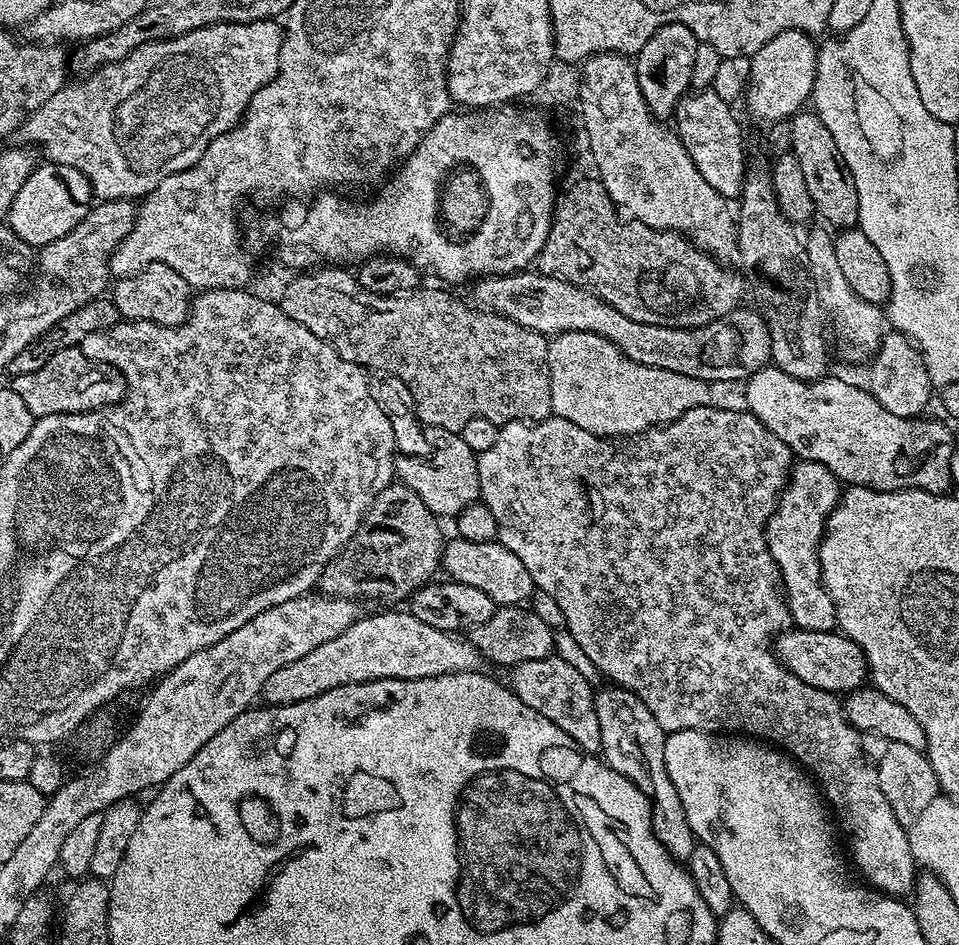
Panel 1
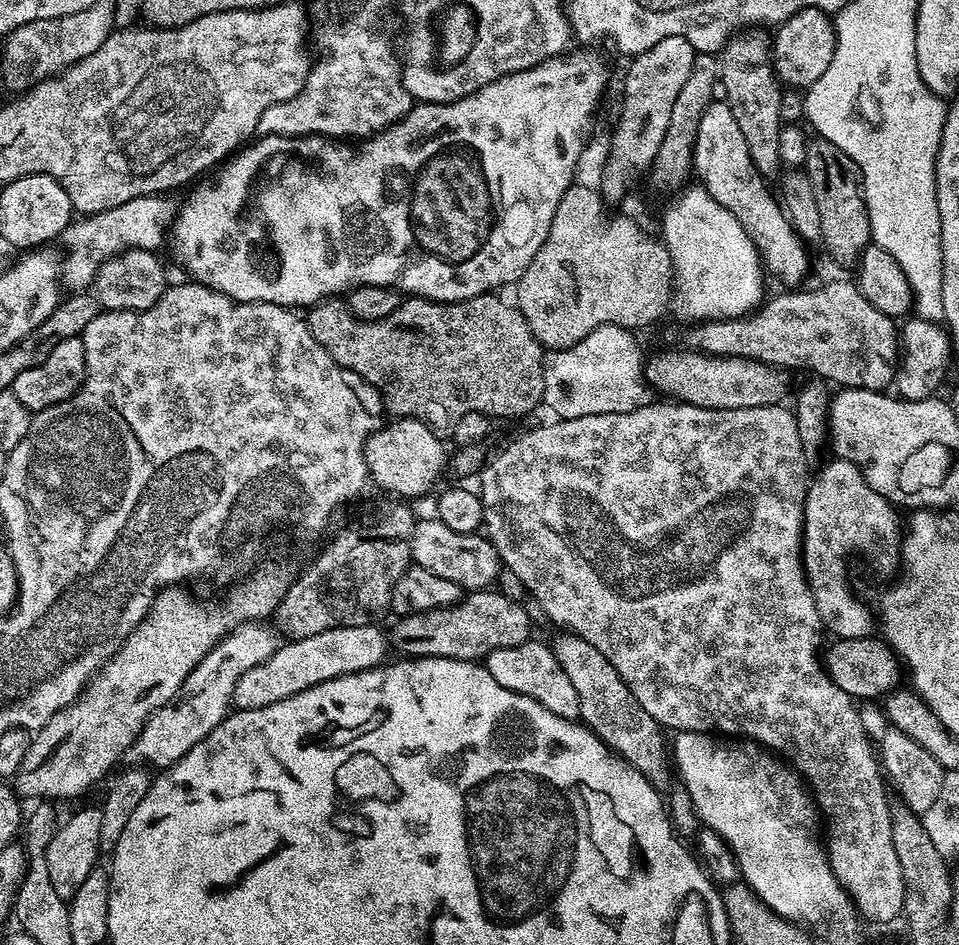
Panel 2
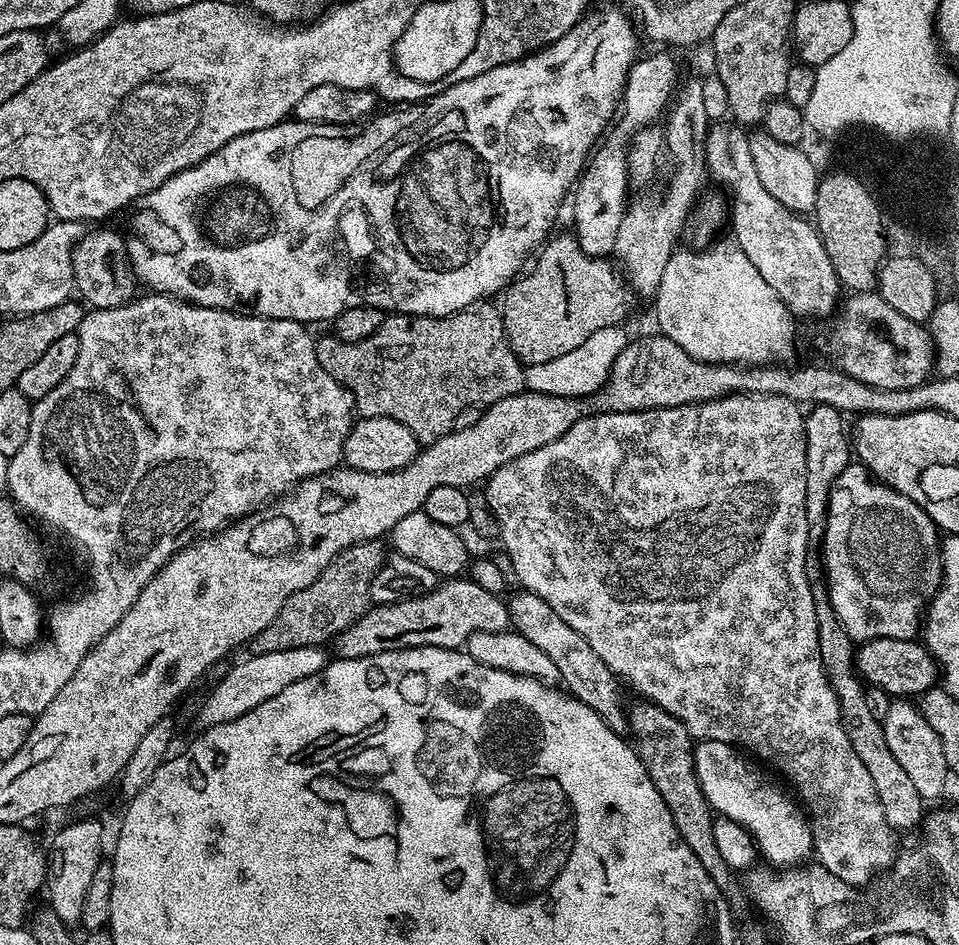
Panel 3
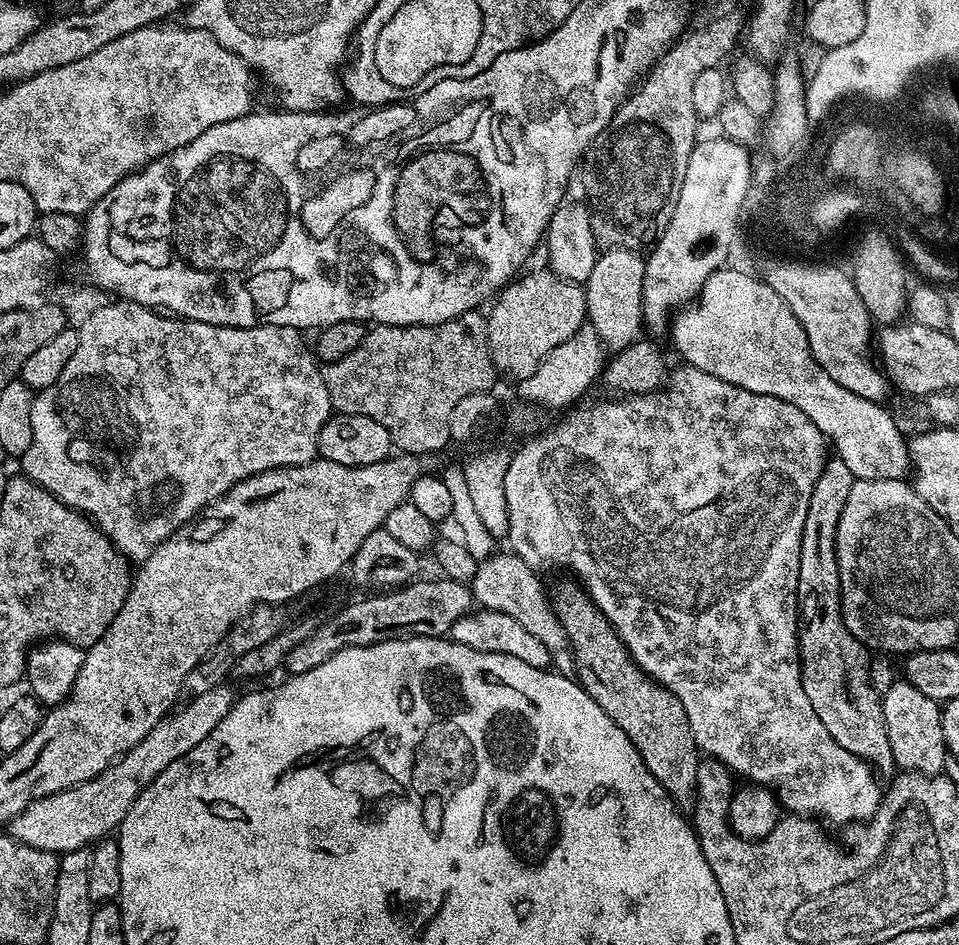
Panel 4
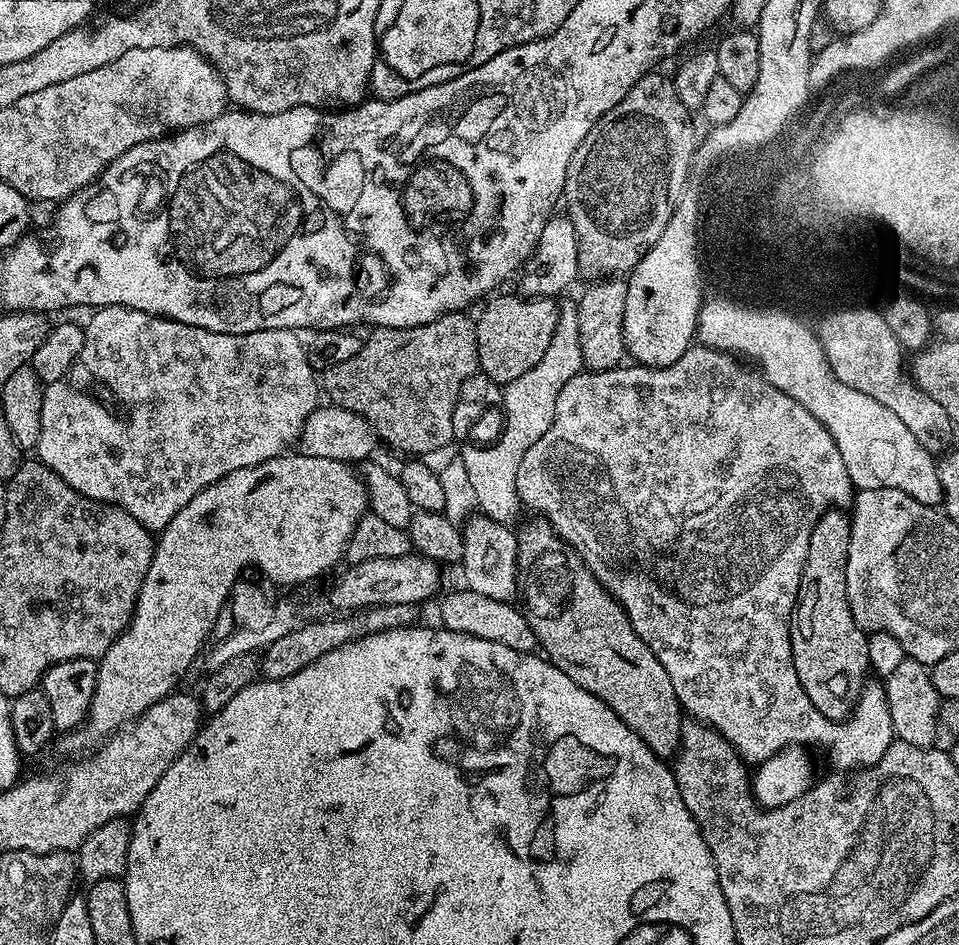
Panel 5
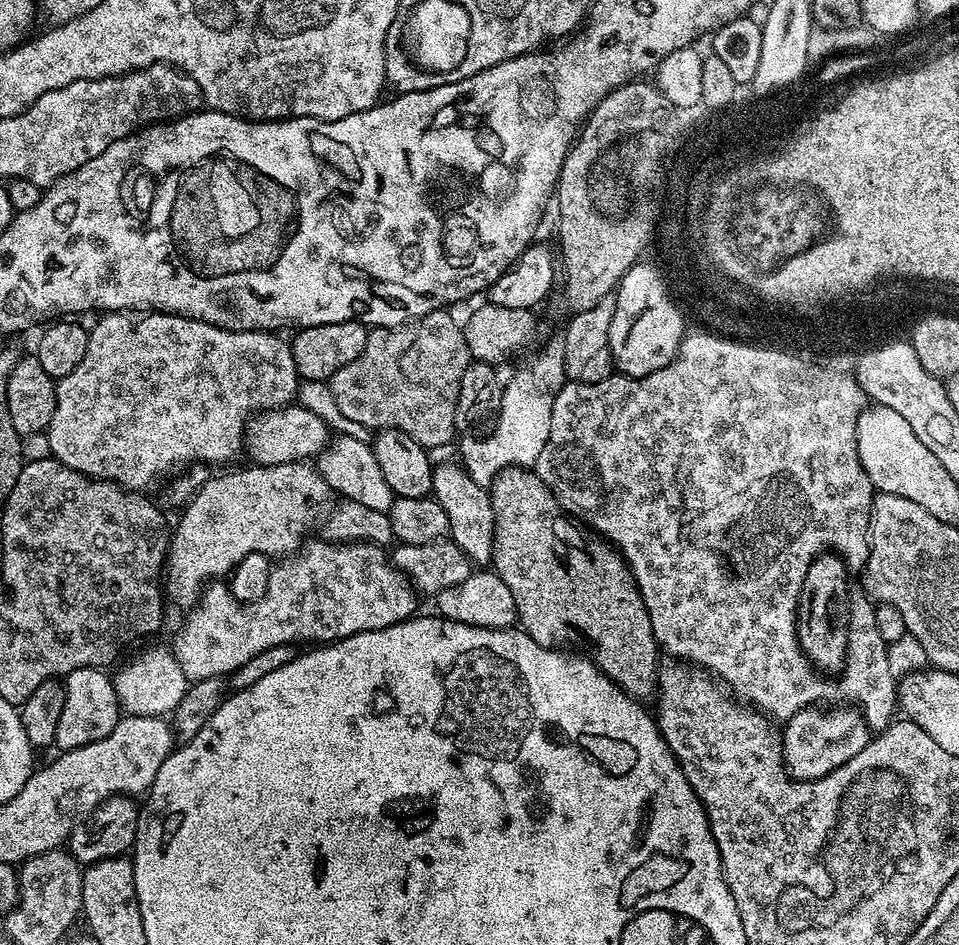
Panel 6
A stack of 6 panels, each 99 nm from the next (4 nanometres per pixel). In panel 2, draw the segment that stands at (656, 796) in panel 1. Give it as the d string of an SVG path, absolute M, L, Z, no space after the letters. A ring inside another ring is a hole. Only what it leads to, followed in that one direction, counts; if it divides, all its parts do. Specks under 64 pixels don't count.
M567 630L561 631L561 633L561 636L550 640L550 647L554 658L558 658L562 670L566 670L570 682L574 685L574 691L578 694L580 717L583 723L609 750L623 758L630 766L634 766L634 770L642 773L654 787L661 790L667 789L669 787L668 772L670 776L670 752L666 747L666 740L664 744L665 733L658 727L656 720L650 718L650 714L646 714L646 710L642 710L638 698L634 698L634 694L630 694L630 686L626 686L626 682L622 682L618 670L614 670L614 666L610 666L610 662L606 662L606 658L602 658L602 654L598 654L598 650L594 650L594 646L590 646L590 642L572 635Z

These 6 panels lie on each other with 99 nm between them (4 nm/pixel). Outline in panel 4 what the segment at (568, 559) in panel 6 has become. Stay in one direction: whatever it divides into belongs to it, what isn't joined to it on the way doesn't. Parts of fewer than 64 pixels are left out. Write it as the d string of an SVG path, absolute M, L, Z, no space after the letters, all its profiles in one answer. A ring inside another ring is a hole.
M579 583L560 584L556 593L550 596L550 607L556 615L556 620L563 626L564 633L568 636L568 647L572 649L574 661L574 676L580 685L606 710L606 714L634 742L642 762L646 762L646 770L658 778L658 782L668 791L669 796L677 805L691 805L696 795L696 767L699 764L698 749L694 742L694 734L690 730L690 718L686 718L686 710L682 710L682 702L670 694L670 690L642 671L628 653L628 648L622 638L613 630L612 623L596 608L596 603L588 597L587 592Z

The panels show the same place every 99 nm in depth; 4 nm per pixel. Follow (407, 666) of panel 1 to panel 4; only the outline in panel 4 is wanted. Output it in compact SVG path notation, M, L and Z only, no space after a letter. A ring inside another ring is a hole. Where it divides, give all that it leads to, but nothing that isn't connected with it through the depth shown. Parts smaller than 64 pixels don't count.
M227 683L214 686L214 690L206 694L191 697L185 708L163 716L158 726L154 726L154 730L150 730L138 746L92 780L30 802L30 806L26 806L26 810L22 810L22 814L15 816L7 825L7 835L28 847L63 854L88 848L115 833L141 792L149 788L172 762L190 754L190 750L194 750L194 746L205 740L210 730L226 718L234 703L234 695L228 687Z

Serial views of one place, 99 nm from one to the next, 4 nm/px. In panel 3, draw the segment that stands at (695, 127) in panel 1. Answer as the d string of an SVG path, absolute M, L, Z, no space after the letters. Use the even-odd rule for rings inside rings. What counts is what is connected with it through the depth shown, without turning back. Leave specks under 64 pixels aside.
M732 122L713 123L708 129L708 137L702 141L702 151L707 175L711 179L713 176L725 188L725 190L723 189L725 193L732 192L732 200L730 196L730 228L732 224L733 234L731 233L731 235L734 237L734 242L743 250L746 258L750 258L750 262L754 262L758 274L762 274L762 278L766 278L770 290L774 290L774 294L778 294L778 298L782 298L782 302L791 310L793 317L801 318L800 316L820 316L822 314L828 316L835 313L838 301L841 299L842 285L822 246L820 233L811 223L807 224L804 221L807 219L803 215L782 206L782 202L778 202L778 198L774 198L774 194L770 194L770 190L766 190L766 186L762 186L762 182L758 182L758 170L754 170L754 158L750 158L750 146L745 129Z

